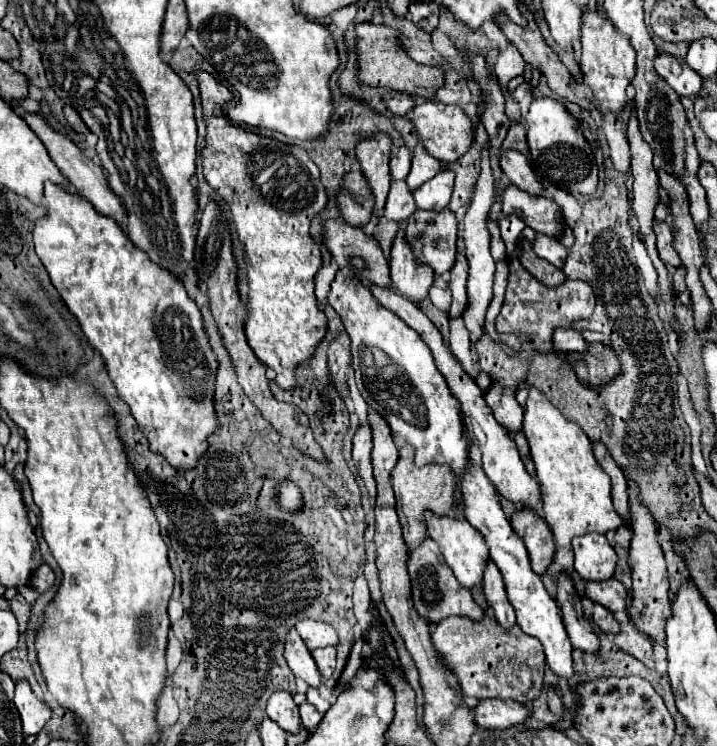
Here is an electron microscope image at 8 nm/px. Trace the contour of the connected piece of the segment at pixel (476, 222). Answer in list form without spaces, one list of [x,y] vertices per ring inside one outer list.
[[[485,144],[483,154],[481,154],[481,174],[479,174],[479,180],[477,180],[477,186],[475,186],[475,196],[473,196],[469,208],[463,216],[463,222],[461,222],[461,240],[465,244],[465,256],[467,256],[467,262],[469,262],[469,280],[467,280],[469,306],[463,312],[463,320],[465,320],[465,326],[469,330],[471,342],[475,342],[477,336],[483,334],[485,312],[487,312],[489,302],[493,298],[491,286],[493,286],[493,274],[495,274],[495,260],[489,254],[489,232],[487,232],[487,226],[485,226],[487,212],[493,204],[493,192],[495,192],[495,186],[493,186],[493,174],[491,174],[491,166],[489,166],[489,150],[487,150],[487,144]]]

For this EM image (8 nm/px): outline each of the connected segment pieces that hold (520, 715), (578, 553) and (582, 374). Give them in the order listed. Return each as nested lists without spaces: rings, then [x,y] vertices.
[[[481,700],[473,708],[473,718],[477,728],[483,730],[505,730],[515,724],[521,724],[529,718],[525,704],[517,704],[513,700]]]
[[[589,532],[573,540],[575,570],[583,580],[607,580],[615,572],[617,554],[603,534]]]
[[[591,344],[591,350],[587,352],[569,352],[567,360],[571,362],[577,378],[589,384],[607,382],[619,372],[619,360],[613,348],[603,344]]]

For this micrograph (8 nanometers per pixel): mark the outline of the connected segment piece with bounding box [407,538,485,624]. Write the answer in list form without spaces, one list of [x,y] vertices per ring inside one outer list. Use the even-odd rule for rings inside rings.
[[[425,538],[423,546],[409,552],[407,568],[409,568],[409,576],[411,576],[411,592],[413,592],[415,612],[419,616],[427,618],[429,624],[439,624],[445,616],[469,616],[475,622],[485,616],[485,612],[475,604],[471,590],[463,588],[457,582],[457,578],[453,576],[453,570],[445,564],[445,560],[441,558],[441,552],[433,540]]]

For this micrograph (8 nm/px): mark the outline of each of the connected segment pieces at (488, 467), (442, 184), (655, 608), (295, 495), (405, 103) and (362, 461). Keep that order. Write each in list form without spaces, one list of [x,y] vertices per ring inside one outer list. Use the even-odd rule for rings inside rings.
[[[367,284],[367,288],[373,292],[373,296],[379,300],[381,306],[385,306],[387,310],[395,312],[407,326],[411,326],[419,336],[421,340],[429,346],[433,358],[435,358],[435,366],[437,370],[445,376],[447,380],[447,386],[451,388],[451,392],[459,398],[461,402],[461,410],[463,410],[463,422],[465,422],[465,432],[471,440],[471,444],[479,446],[481,450],[481,466],[487,474],[487,478],[495,484],[497,492],[501,496],[505,496],[509,502],[515,502],[515,504],[521,504],[523,508],[529,508],[537,514],[541,514],[541,508],[543,508],[543,492],[541,492],[541,486],[537,484],[537,480],[533,480],[521,458],[519,458],[519,452],[517,452],[517,446],[515,442],[507,436],[507,432],[497,424],[497,420],[493,418],[493,412],[491,408],[485,404],[485,398],[483,398],[483,392],[479,390],[479,386],[475,384],[475,380],[471,376],[465,374],[465,370],[461,368],[459,360],[455,360],[455,356],[447,350],[447,346],[443,344],[443,338],[439,334],[439,330],[435,328],[435,324],[421,312],[419,306],[415,306],[411,300],[405,300],[403,296],[399,296],[393,288],[381,288],[377,284]]]
[[[441,170],[435,178],[425,182],[421,188],[413,192],[415,204],[419,210],[443,210],[447,208],[453,192],[453,178],[451,170]]]
[[[625,472],[629,482],[629,504],[631,504],[631,528],[633,528],[633,540],[629,550],[629,566],[631,566],[631,580],[633,580],[633,606],[631,606],[631,620],[635,626],[645,632],[651,640],[661,642],[665,638],[665,624],[671,616],[671,598],[669,598],[669,574],[665,564],[665,554],[659,544],[659,530],[657,524],[653,524],[653,516],[649,516],[649,508],[641,504],[641,498],[637,496],[637,484],[629,480],[629,474]]]
[[[283,482],[279,486],[279,502],[281,502],[283,510],[297,510],[297,508],[301,508],[301,492],[299,492],[299,488],[289,484],[289,482]]]
[[[389,92],[389,96],[383,96],[383,100],[387,102],[389,110],[393,114],[399,114],[399,116],[405,116],[411,112],[413,108],[413,102],[409,96],[405,96],[403,92]]]
[[[365,424],[357,430],[355,438],[353,438],[353,460],[355,460],[355,466],[359,470],[359,476],[367,488],[367,494],[369,498],[375,498],[375,480],[373,480],[373,470],[371,470],[371,428]]]

